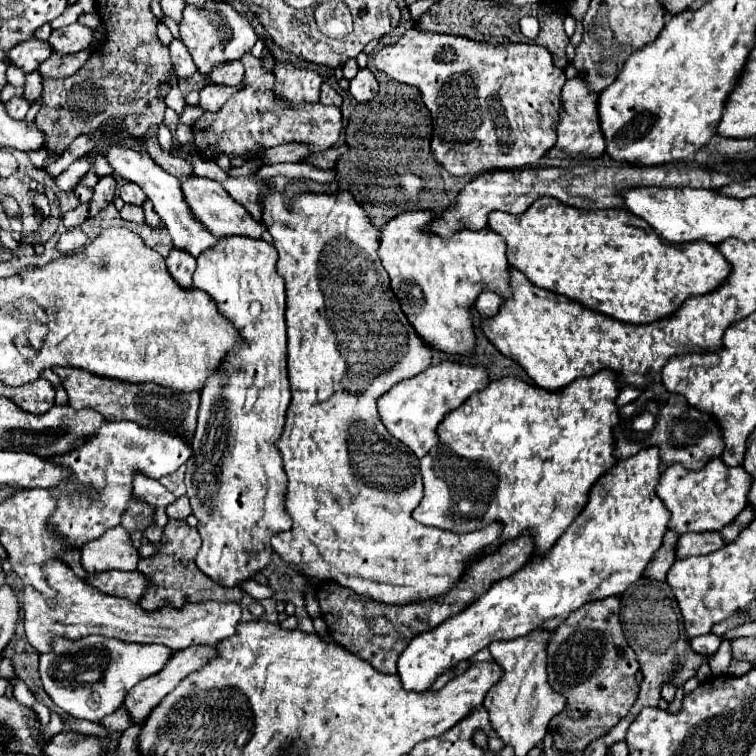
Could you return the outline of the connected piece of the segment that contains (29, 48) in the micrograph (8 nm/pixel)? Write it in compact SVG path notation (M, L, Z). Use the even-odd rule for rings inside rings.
M32 38L30 42L22 42L18 46L14 46L14 50L6 52L8 64L18 66L20 70L24 70L24 74L30 74L34 70L38 70L38 66L50 56L50 46L46 46L46 42Z

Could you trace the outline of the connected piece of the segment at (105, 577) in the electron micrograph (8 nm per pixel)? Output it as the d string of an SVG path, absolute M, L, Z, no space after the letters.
M106 570L98 574L88 574L86 584L94 586L96 590L108 596L126 598L132 602L138 602L148 586L146 578L140 576L138 572L122 572L122 570Z

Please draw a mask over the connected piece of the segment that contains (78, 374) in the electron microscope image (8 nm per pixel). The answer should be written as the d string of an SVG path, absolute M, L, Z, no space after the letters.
M54 368L54 372L60 376L70 406L74 410L92 408L106 420L130 420L140 426L146 426L150 430L162 430L172 436L182 436L190 440L194 436L196 428L196 412L200 404L200 392L176 392L168 390L164 386L142 386L142 384L128 384L128 382L114 382L110 378L94 378L94 374L86 374L86 370L74 370L74 368Z

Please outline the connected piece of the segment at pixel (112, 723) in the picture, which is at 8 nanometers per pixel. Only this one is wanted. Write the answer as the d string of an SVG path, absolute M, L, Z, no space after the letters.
M120 706L114 714L110 714L108 718L104 718L100 724L106 726L106 728L110 728L110 730L126 730L128 726L131 726L132 722L130 716L128 716L128 712L126 712L126 708Z

